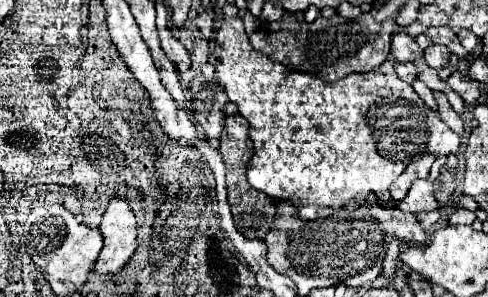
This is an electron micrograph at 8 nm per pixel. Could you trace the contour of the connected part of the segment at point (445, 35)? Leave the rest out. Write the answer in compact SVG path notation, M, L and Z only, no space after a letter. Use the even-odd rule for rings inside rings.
M429 28L427 32L423 32L421 36L417 36L417 44L419 48L427 48L431 44L445 44L451 52L455 52L459 58L467 56L467 50L461 46L457 34L449 28Z

